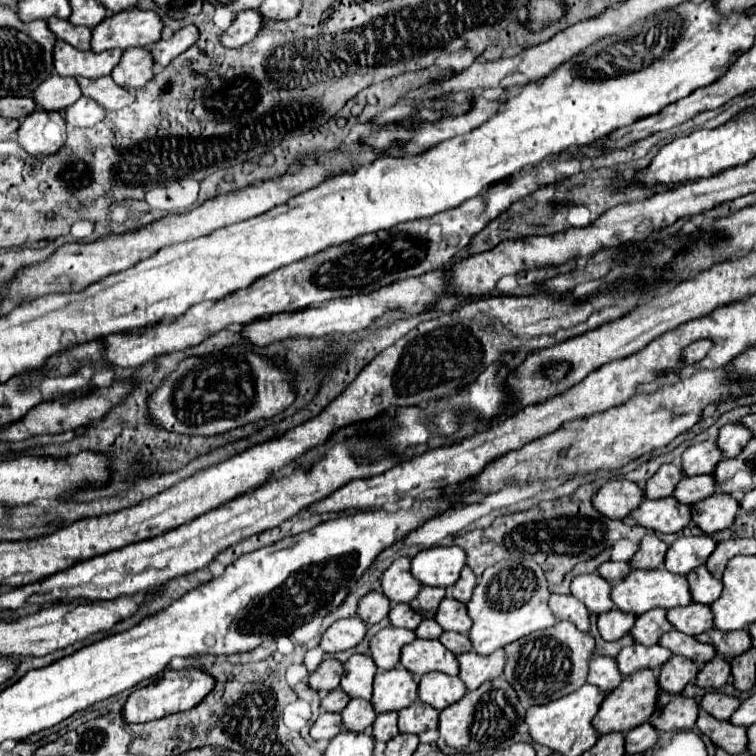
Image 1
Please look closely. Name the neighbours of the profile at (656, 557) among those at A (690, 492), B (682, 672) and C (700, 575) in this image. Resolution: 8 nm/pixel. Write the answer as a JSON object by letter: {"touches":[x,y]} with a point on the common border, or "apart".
{"A":"apart","B":"apart","C":"apart"}

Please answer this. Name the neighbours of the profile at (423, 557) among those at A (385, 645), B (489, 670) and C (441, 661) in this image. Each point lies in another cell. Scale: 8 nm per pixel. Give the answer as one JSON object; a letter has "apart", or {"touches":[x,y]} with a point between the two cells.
{"A":"apart","B":"apart","C":"apart"}

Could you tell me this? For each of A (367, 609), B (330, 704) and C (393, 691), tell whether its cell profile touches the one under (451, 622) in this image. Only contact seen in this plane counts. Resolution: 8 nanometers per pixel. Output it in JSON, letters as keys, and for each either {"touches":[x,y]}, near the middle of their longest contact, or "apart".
{"A":"apart","B":"apart","C":"apart"}

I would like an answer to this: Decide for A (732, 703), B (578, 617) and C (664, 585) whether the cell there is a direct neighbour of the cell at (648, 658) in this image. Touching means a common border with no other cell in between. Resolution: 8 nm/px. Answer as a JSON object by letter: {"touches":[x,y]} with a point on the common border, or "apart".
{"A":"apart","B":"apart","C":"apart"}

